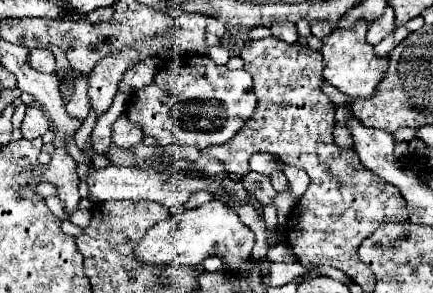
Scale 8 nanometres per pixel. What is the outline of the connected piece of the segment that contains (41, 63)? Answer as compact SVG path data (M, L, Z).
M31 49L31 67L41 73L55 73L55 57L49 49Z

